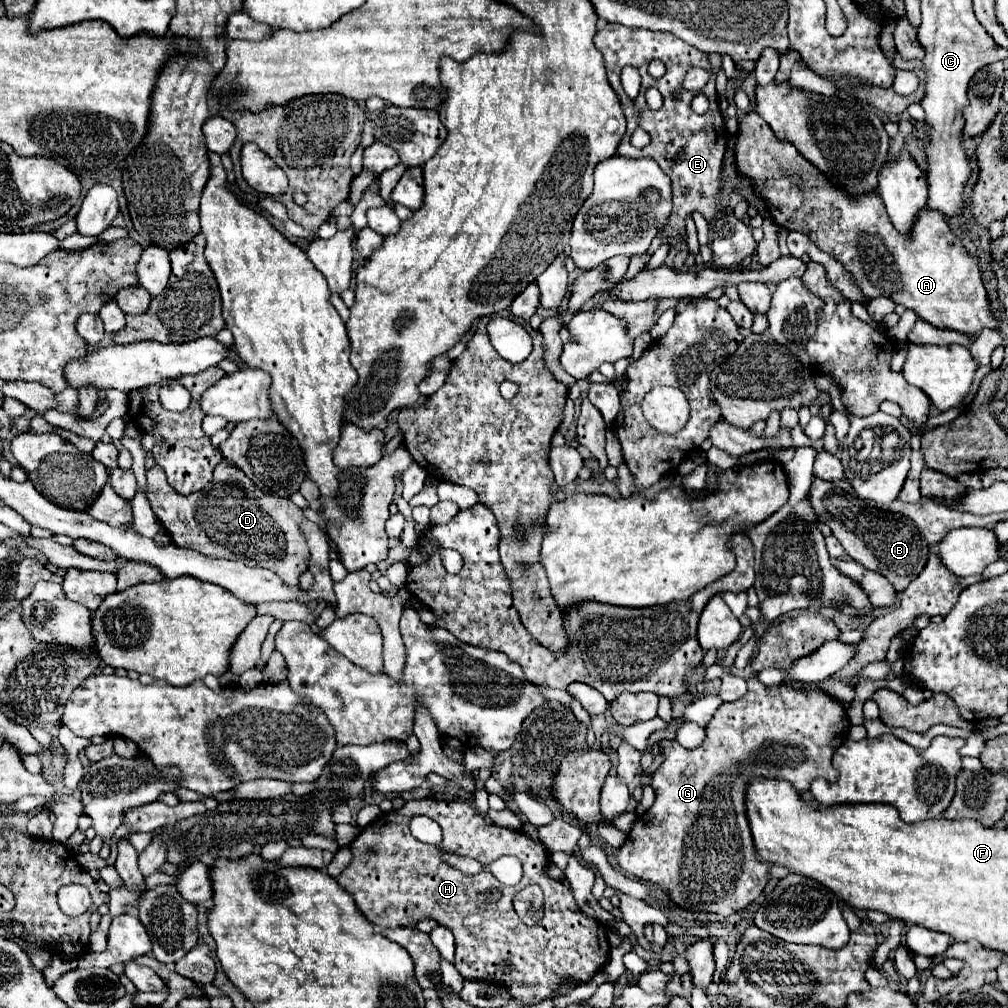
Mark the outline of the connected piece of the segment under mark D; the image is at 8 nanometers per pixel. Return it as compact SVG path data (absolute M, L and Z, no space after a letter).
M219 463L207 489L179 495L169 487L163 469L153 465L147 469L147 497L171 541L179 547L191 547L211 557L235 559L253 567L271 569L289 587L297 587L299 577L307 571L309 549L299 531L303 511L287 497L261 491L239 467Z

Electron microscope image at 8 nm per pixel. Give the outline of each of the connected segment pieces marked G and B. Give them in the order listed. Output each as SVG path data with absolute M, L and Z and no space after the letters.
M749 677L747 693L733 703L723 703L715 711L713 719L705 727L705 741L699 747L685 749L675 739L659 741L665 761L651 781L655 805L637 817L627 841L615 851L617 865L627 875L635 875L635 879L643 879L671 893L669 897L685 909L701 909L729 917L753 903L769 881L769 865L757 859L749 823L745 827L743 799L747 781L759 775L769 779L787 779L799 793L803 793L815 777L827 777L827 781L837 781L839 777L831 765L831 757L849 735L851 725L847 711L817 683L805 687L805 691L797 691L785 683L765 687L757 677Z
M813 479L809 491L809 503L817 519L823 521L839 539L845 553L863 567L885 575L893 583L897 593L905 591L907 583L911 583L919 575L919 571L923 571L929 555L929 545L921 537L919 529L911 519L895 513L885 513L845 493L841 487L837 487L837 483L823 479Z

